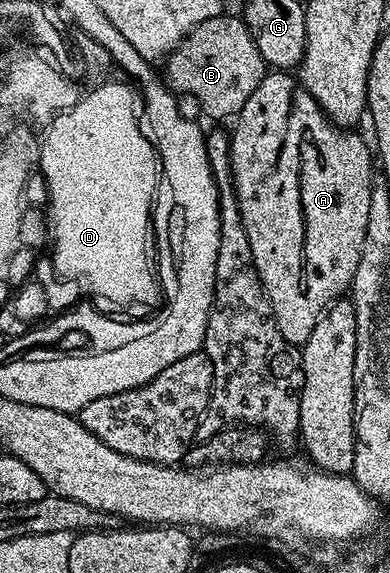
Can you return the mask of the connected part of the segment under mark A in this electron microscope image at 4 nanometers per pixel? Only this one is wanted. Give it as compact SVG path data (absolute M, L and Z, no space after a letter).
M269 70L267 74L265 74L263 81L258 85L258 89L254 89L254 93L250 93L250 101L246 101L246 105L242 105L240 114L235 116L234 123L236 123L236 128L231 128L230 131L232 136L232 185L236 188L238 209L242 213L242 225L246 225L246 237L250 237L250 253L254 253L254 265L258 269L258 277L262 281L264 292L267 293L268 300L272 306L272 316L278 325L278 333L282 333L282 337L286 337L286 341L292 344L293 347L300 349L303 348L304 342L310 337L310 332L314 330L314 325L318 325L318 317L322 317L324 310L327 309L335 299L341 298L341 296L343 296L352 286L352 278L358 269L358 261L362 257L362 241L366 237L366 221L370 221L370 193L372 192L372 185L374 182L374 176L372 176L372 167L374 171L374 151L370 146L369 140L367 143L362 136L352 135L356 133L343 127L336 126L336 124L324 114L323 109L318 105L318 101L314 101L314 97L310 97L310 93L307 89L300 84L299 78L288 71Z

